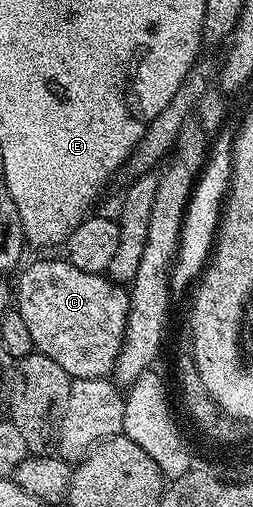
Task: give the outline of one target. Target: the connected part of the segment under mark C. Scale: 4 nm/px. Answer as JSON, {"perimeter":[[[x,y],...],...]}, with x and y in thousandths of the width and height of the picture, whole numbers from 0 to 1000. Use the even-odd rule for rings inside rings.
{"perimeter":[[[166,509],[134,517],[63,556],[63,609],[111,639],[134,688],[146,696],[221,710],[253,734],[300,746],[411,746],[447,732],[490,671],[498,633],[514,613],[514,584],[494,562],[470,560],[419,540],[316,536],[289,515],[241,517],[229,509]]]}

